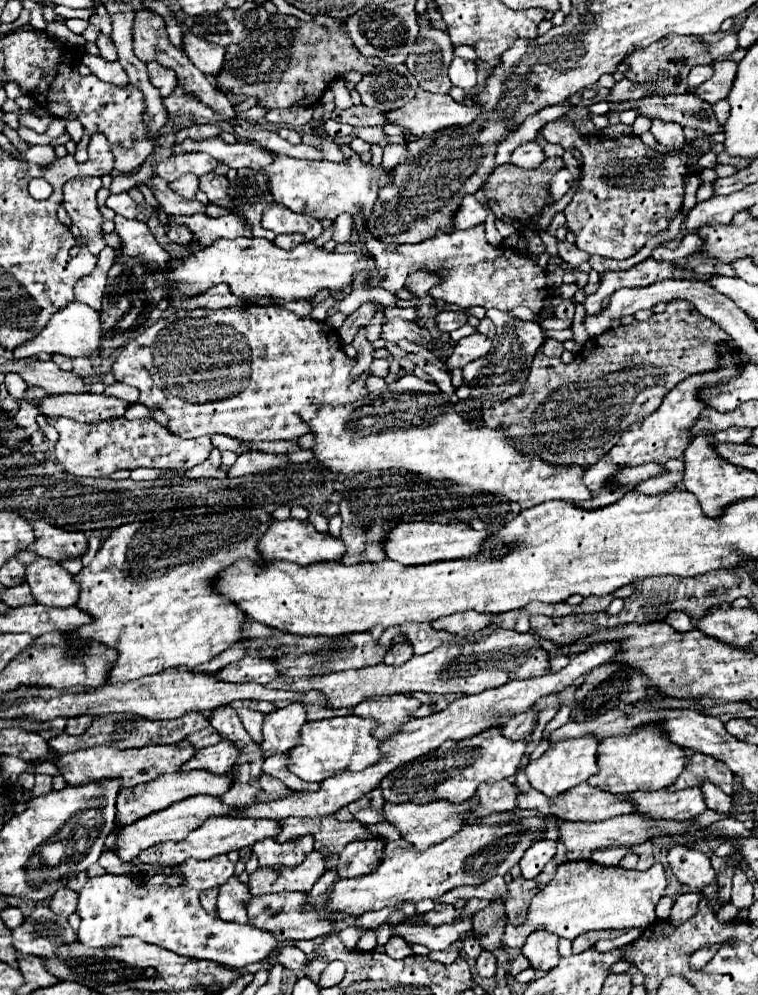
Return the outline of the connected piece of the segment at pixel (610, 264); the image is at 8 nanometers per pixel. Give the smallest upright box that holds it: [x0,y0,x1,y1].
[589,247,645,273]

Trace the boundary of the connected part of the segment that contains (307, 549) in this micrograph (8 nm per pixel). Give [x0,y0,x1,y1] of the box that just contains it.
[257,519,345,565]

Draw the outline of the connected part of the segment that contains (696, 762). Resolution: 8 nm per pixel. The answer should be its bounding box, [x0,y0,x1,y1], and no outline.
[669,753,733,795]

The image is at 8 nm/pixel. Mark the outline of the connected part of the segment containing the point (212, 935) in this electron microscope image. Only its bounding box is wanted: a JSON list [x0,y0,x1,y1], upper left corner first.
[79,855,277,967]

